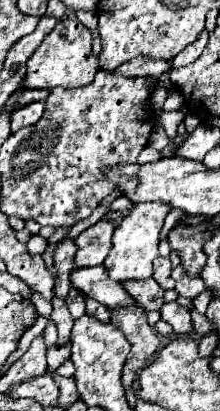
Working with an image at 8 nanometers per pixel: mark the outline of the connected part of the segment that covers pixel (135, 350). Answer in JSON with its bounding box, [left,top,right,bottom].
[110,305,160,387]

